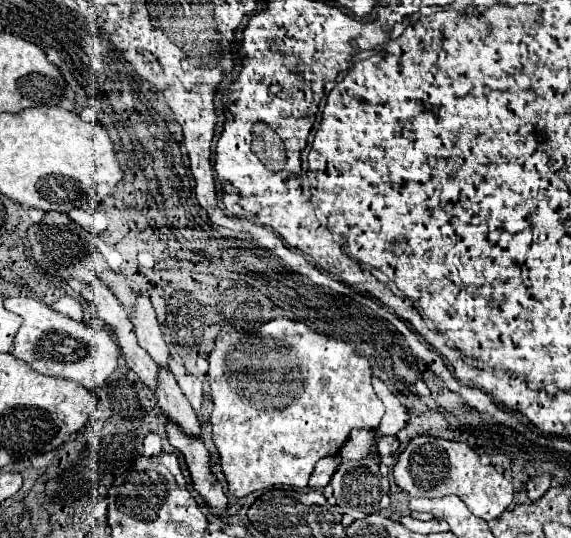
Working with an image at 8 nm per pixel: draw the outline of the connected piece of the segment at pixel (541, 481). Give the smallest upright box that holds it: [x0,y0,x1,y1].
[526,474,552,502]

